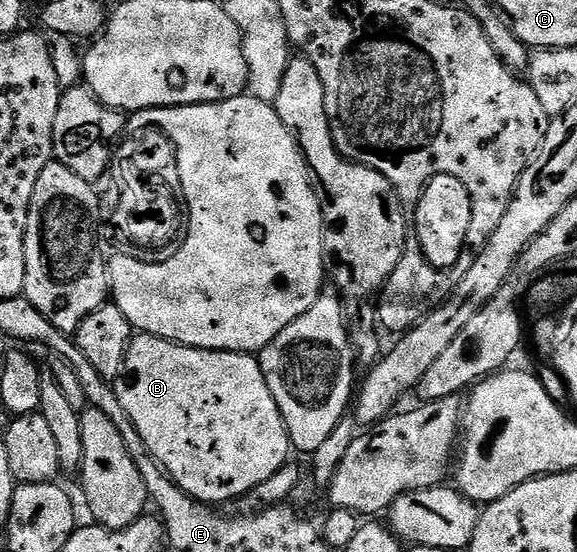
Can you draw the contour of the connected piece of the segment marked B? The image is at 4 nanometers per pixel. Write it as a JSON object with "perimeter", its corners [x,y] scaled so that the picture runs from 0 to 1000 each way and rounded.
{"perimeter":[[[237,605],[224,623],[213,670],[194,697],[255,815],[322,895],[354,913],[383,917],[388,906],[404,906],[430,891],[433,897],[470,859],[503,839],[497,772],[444,643],[333,630],[274,609]]]}

